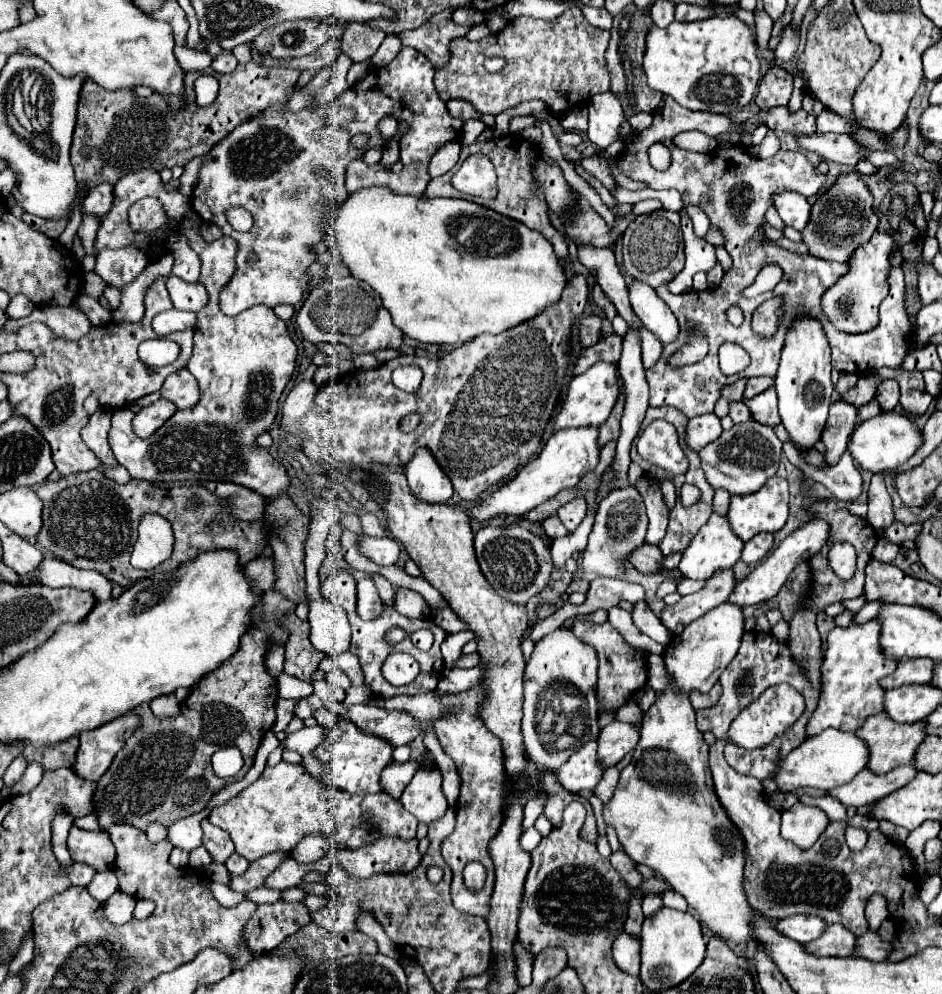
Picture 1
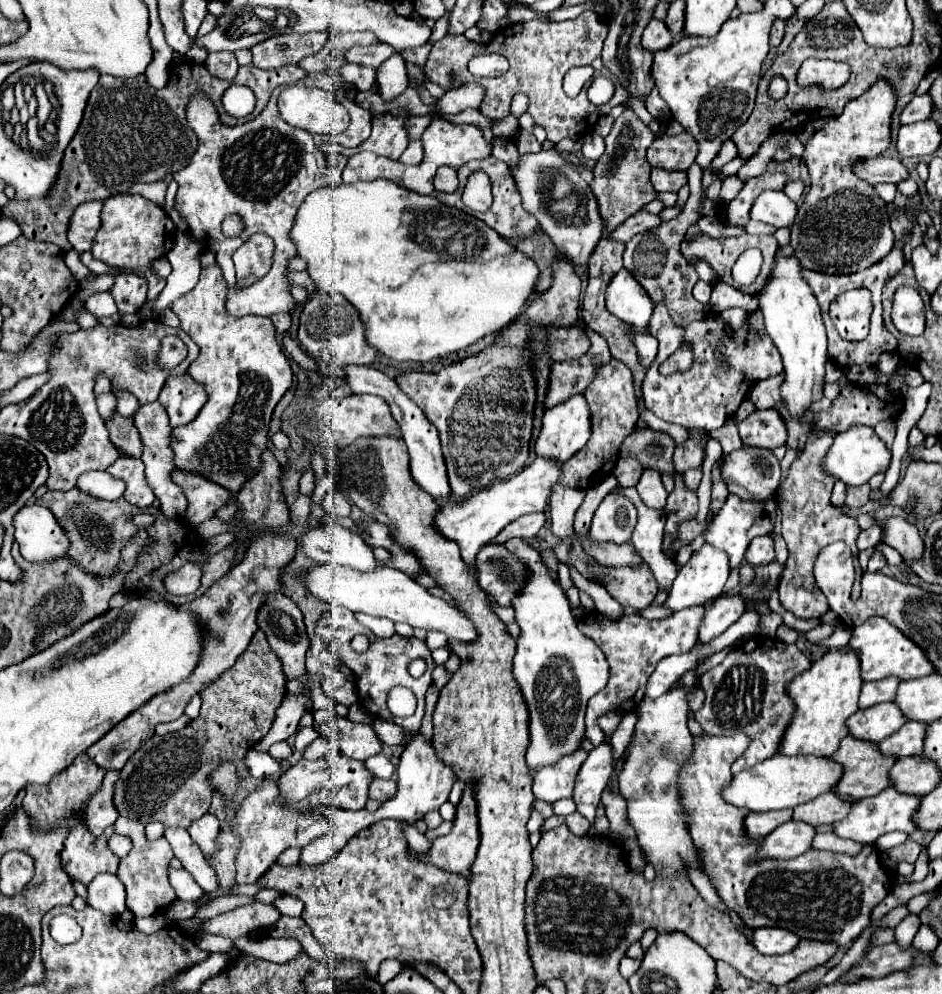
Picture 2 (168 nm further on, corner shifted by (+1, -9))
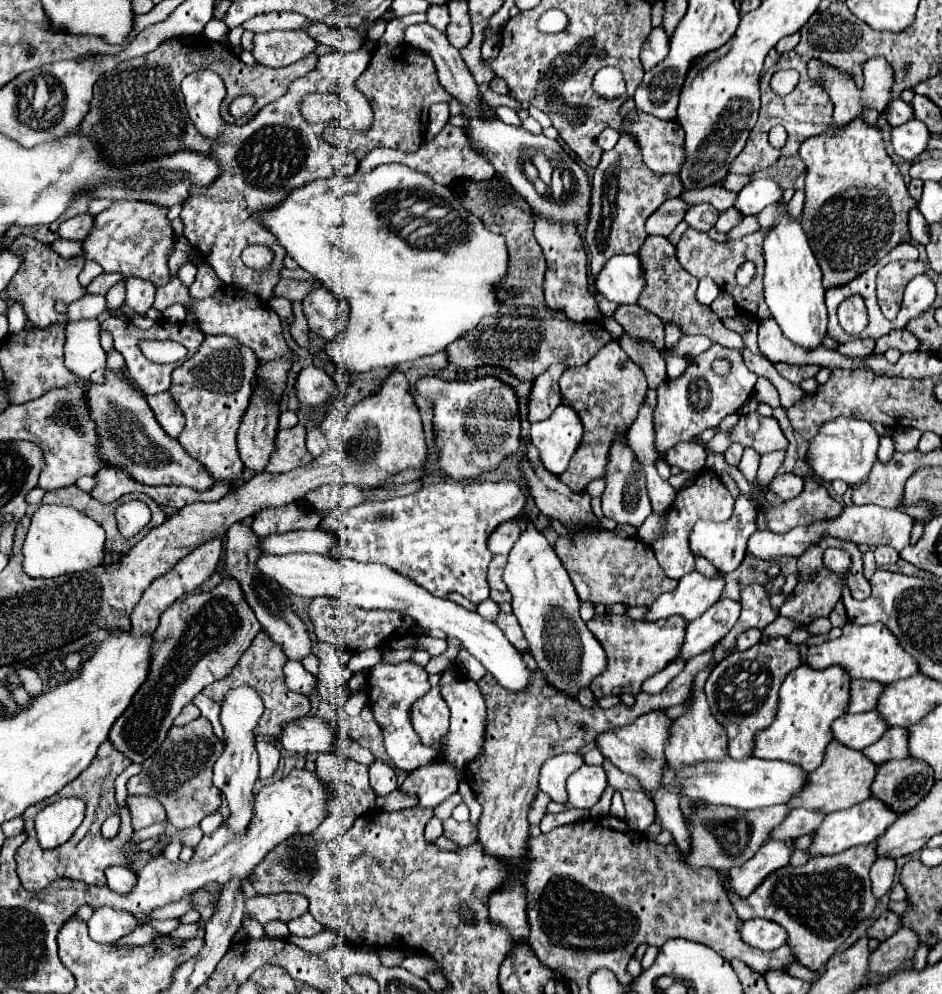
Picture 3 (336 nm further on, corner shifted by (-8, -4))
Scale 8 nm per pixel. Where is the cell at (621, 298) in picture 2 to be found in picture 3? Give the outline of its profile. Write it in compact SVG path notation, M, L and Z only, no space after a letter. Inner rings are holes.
M613 256L595 280L597 290L611 302L637 304L645 290L645 276L637 256Z

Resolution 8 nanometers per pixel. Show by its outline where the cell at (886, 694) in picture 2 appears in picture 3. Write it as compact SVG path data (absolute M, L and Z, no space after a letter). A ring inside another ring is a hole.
M853 680L851 682L851 704L849 714L853 712L869 712L879 704L879 694L883 694L887 686L877 680Z

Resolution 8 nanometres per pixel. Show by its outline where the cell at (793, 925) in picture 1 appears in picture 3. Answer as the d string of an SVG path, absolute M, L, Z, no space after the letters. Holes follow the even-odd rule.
M755 918L755 920L747 920L743 924L743 942L751 944L753 948L759 950L775 950L781 948L783 944L787 944L787 930L771 920L763 920L763 918Z

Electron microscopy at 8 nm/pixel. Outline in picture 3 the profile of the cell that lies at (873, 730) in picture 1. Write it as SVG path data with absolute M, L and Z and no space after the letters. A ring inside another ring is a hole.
M833 740L827 746L827 756L823 764L809 774L809 786L805 792L799 792L795 800L789 800L791 808L807 808L807 810L823 810L823 812L835 812L843 808L851 808L871 796L871 784L877 776L877 764L867 760L867 756L859 750L847 748L839 740Z

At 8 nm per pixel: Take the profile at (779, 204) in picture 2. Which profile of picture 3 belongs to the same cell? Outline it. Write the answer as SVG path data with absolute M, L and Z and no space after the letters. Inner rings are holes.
M753 178L741 192L739 198L735 200L735 208L741 210L745 216L749 214L759 214L765 206L783 202L783 188L779 188L777 182L769 178Z

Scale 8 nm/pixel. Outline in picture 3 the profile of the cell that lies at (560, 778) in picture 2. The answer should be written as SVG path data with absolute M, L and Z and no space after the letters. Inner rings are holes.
M563 752L551 760L547 760L541 768L539 790L543 790L555 802L567 802L567 778L583 764L581 754Z

